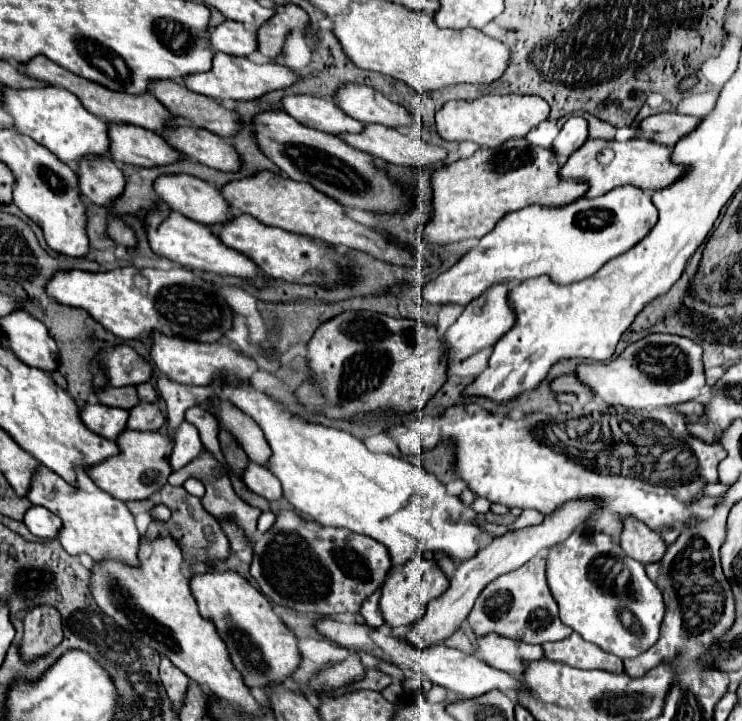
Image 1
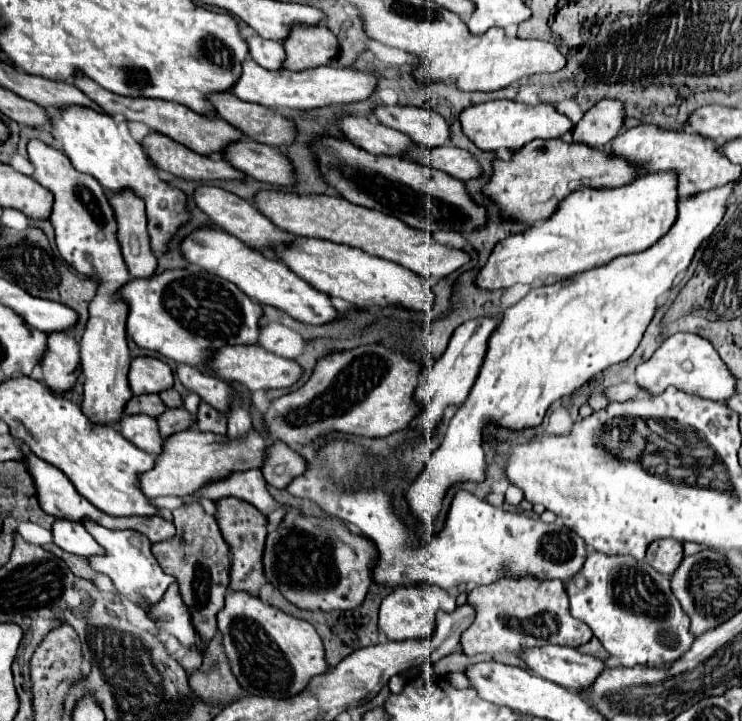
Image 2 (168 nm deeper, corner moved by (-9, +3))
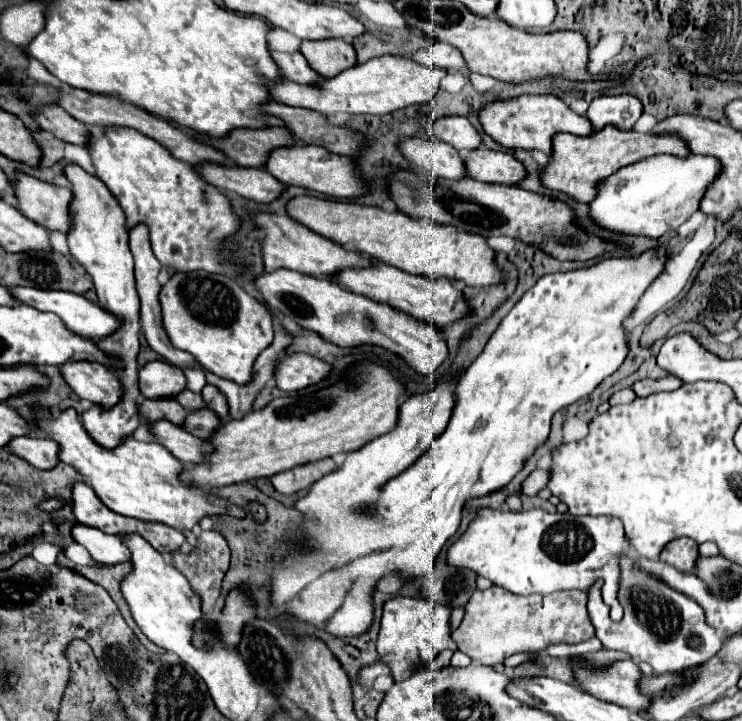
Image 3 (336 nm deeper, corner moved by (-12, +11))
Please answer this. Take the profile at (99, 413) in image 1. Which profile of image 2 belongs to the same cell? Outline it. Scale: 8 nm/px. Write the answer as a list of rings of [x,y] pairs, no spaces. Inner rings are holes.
[[[123,415],[115,427],[119,429],[119,433],[131,441],[133,445],[137,445],[139,449],[157,455],[161,449],[161,441],[163,437],[157,433],[157,425],[155,419],[149,415]]]

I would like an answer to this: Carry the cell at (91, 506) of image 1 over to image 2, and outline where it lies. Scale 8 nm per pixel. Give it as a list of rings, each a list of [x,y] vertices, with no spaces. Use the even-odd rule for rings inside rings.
[[[81,521],[83,527],[97,539],[97,543],[103,547],[103,555],[89,555],[87,561],[95,571],[101,571],[105,575],[111,577],[113,585],[117,587],[117,591],[133,601],[139,607],[147,607],[151,603],[157,603],[157,599],[163,597],[163,593],[167,591],[167,587],[173,583],[173,577],[169,577],[167,573],[163,573],[163,569],[157,565],[157,559],[151,553],[151,541],[137,531],[113,531],[107,527],[101,527],[95,521]]]

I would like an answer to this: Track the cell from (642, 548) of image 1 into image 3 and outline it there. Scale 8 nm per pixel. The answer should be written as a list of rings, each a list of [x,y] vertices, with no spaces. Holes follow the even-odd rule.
[[[678,539],[678,541],[670,541],[664,551],[660,553],[660,561],[674,565],[676,569],[684,571],[684,573],[692,573],[696,569],[696,561],[698,561],[700,553],[698,553],[698,543],[692,539]]]

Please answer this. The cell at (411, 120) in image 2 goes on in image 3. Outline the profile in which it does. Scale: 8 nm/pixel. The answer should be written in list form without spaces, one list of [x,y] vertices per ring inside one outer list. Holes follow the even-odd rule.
[[[444,117],[436,121],[428,129],[430,137],[436,137],[438,141],[450,143],[458,151],[474,151],[482,147],[480,133],[472,127],[472,123],[466,117]]]

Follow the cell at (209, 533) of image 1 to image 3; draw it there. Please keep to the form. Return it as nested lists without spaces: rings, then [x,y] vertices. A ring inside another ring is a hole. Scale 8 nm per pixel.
[[[202,531],[200,539],[208,545],[206,553],[176,553],[176,569],[188,579],[192,589],[202,595],[204,625],[210,623],[210,609],[220,597],[220,585],[228,571],[230,549],[216,531]]]

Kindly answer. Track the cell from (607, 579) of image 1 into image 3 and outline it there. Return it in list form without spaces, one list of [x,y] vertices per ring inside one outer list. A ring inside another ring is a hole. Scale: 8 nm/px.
[[[624,573],[624,585],[620,587],[618,599],[624,607],[624,619],[614,623],[610,619],[610,609],[600,597],[600,585],[588,593],[588,611],[590,621],[596,629],[596,637],[604,649],[616,649],[628,653],[632,659],[646,661],[654,667],[656,673],[682,673],[694,669],[712,659],[724,645],[724,637],[716,629],[708,627],[704,621],[704,611],[696,601],[680,597],[668,585],[644,577],[644,573]]]

